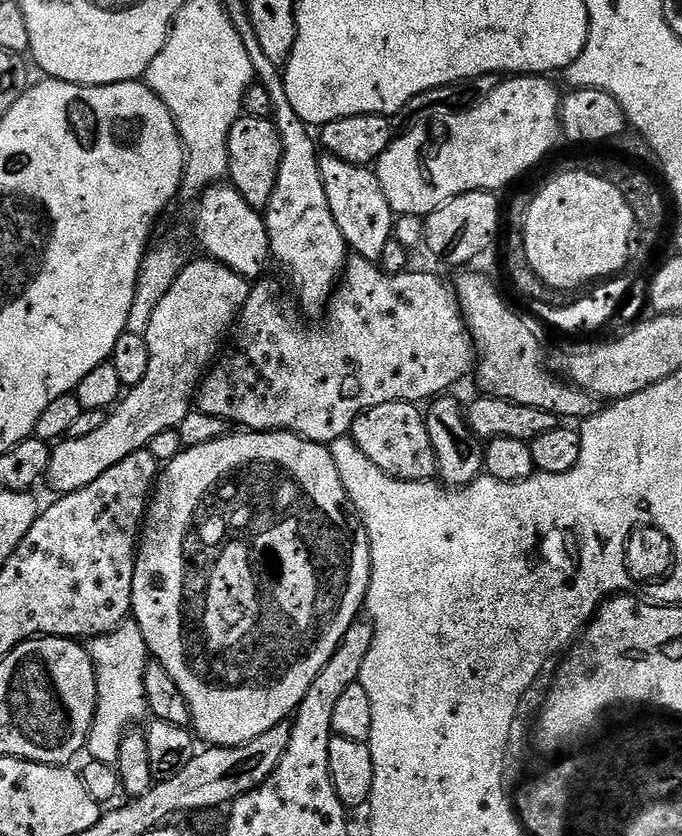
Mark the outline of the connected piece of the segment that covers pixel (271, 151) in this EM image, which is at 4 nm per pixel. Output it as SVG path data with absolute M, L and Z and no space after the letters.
M240 115L234 122L234 126L228 135L228 174L227 179L230 181L231 187L238 190L238 194L242 194L242 198L246 198L246 202L250 202L250 206L257 210L267 208L270 202L270 194L274 194L274 182L278 182L278 166L282 162L282 138L278 134L275 123L269 118L254 118L253 116Z

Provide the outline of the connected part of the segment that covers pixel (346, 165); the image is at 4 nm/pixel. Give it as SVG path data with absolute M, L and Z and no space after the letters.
M324 154L320 157L320 173L322 186L326 186L326 202L330 202L330 214L334 214L334 222L338 222L338 230L342 230L349 249L357 256L379 261L382 246L394 236L394 213L390 202L386 202L386 194L382 194L375 171Z

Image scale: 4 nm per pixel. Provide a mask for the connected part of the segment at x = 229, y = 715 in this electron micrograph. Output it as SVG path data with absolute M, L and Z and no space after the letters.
M236 430L231 434L219 436L214 442L206 442L202 446L194 446L193 448L184 448L173 460L169 460L163 465L162 471L159 473L154 485L154 491L150 497L146 515L142 521L142 531L138 536L131 615L142 630L142 638L146 642L149 653L159 664L166 666L166 674L170 674L170 678L174 678L178 690L182 690L182 698L186 698L188 709L192 715L191 727L194 729L195 735L201 741L204 739L203 743L205 745L218 748L233 748L258 738L258 734L266 734L266 730L270 730L270 726L278 726L285 723L295 713L296 707L302 702L302 698L306 698L306 690L310 690L314 678L318 678L318 674L326 666L326 662L330 662L330 658L334 654L336 647L342 642L346 630L350 630L350 626L361 615L368 599L371 573L372 551L368 545L368 533L364 531L362 521L354 511L346 490L342 486L342 478L338 474L338 466L334 466L331 447L303 440L301 436L296 436L292 432L249 432L247 430Z

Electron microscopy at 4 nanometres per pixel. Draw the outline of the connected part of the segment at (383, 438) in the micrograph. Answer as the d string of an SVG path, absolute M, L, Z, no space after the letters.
M390 402L382 406L374 406L369 412L363 412L358 418L354 418L350 439L356 443L358 450L362 450L362 454L366 454L366 458L370 458L370 462L374 462L374 466L378 466L394 478L422 482L431 481L437 475L434 442L430 442L430 430L426 430L424 412L417 405Z

